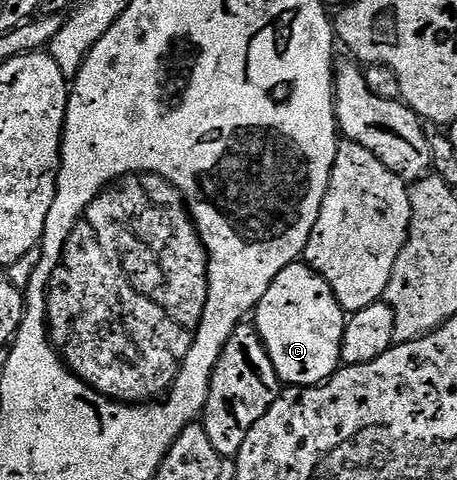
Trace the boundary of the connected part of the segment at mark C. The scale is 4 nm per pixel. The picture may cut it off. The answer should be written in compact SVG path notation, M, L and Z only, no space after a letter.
M294 263L283 267L279 275L267 287L267 295L259 299L255 310L255 328L269 352L271 363L275 367L278 378L289 387L308 387L320 385L328 381L341 365L341 344L347 314L341 304L335 299L331 287L322 279L310 265Z

